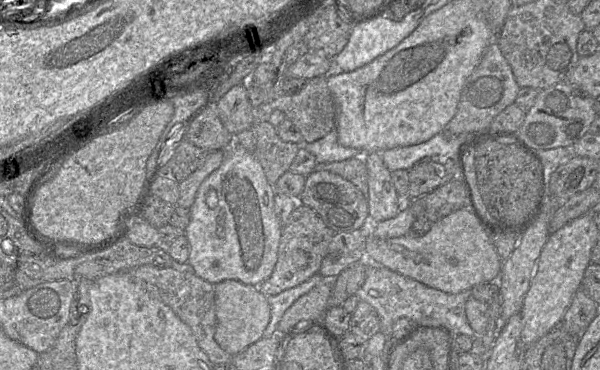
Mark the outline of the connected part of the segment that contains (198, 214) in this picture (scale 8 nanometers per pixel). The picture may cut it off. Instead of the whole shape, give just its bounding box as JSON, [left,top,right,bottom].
[184,143,284,287]

